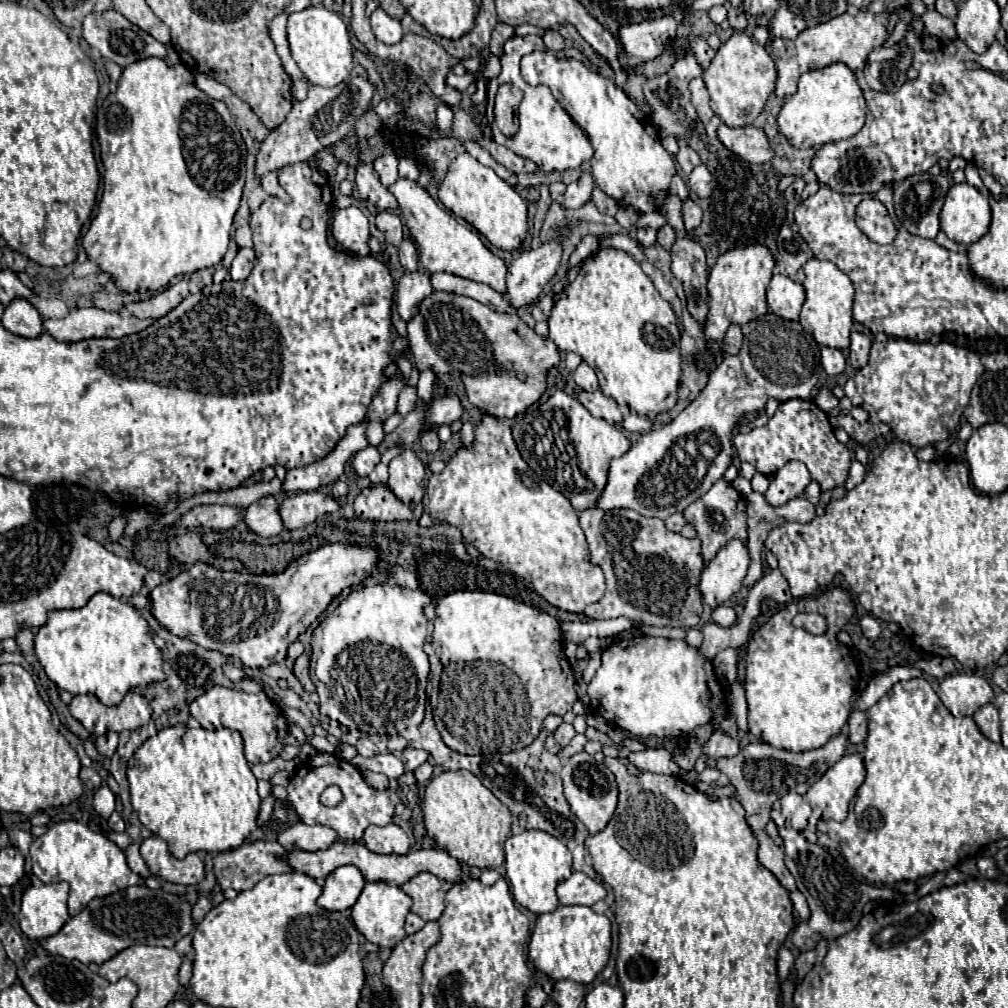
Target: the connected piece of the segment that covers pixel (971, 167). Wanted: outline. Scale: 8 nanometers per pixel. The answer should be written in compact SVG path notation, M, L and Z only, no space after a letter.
M968 161L966 163L966 169L964 169L964 173L966 173L966 181L970 183L970 185L974 185L977 189L981 190L984 188L984 184L978 175L978 169L976 169L976 165L972 163L972 161Z

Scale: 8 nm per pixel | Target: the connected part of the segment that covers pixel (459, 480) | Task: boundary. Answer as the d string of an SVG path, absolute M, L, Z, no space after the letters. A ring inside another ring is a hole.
M486 415L474 429L474 445L460 445L456 455L446 463L444 471L430 477L426 497L432 519L458 527L464 539L484 557L502 563L512 573L530 581L536 593L540 593L550 605L564 611L582 613L586 605L598 601L604 595L604 575L600 567L588 563L588 547L578 525L578 513L560 491L550 487L526 465L518 453L510 425L506 421Z

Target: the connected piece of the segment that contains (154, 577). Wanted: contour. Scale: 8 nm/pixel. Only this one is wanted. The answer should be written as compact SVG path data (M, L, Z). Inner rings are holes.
M149 570L148 573L146 573L146 577L144 577L144 583L146 583L146 587L148 587L150 591L167 580L168 578L164 574L158 573L156 570Z

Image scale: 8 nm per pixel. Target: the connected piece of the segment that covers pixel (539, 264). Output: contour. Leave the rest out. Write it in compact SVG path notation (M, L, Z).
M550 241L538 249L522 251L520 257L508 265L504 297L512 309L520 309L536 301L544 285L556 275L560 255L562 247L556 245L556 241Z

